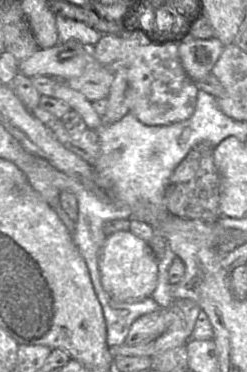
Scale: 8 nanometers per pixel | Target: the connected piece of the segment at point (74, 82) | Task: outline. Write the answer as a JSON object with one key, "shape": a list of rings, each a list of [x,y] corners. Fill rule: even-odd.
{"shape":[[[92,56],[83,73],[65,83],[93,102],[108,98],[112,81],[113,73],[95,61]]]}

